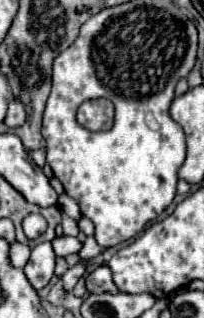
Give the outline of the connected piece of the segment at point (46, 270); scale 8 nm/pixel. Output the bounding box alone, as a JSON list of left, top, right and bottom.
[23,241,55,291]

